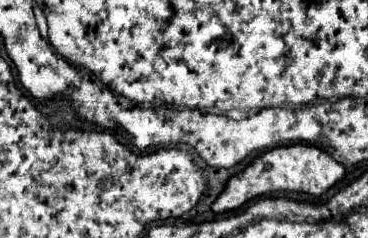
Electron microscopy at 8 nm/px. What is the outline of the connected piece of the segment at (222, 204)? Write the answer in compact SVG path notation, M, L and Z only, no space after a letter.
M289 145L289 147L275 147L263 155L259 155L245 171L231 177L225 191L213 203L215 213L235 211L243 207L247 201L277 193L277 191L293 191L293 193L307 193L313 197L321 197L327 193L335 183L345 177L345 167L337 163L329 153L313 147L313 145Z

